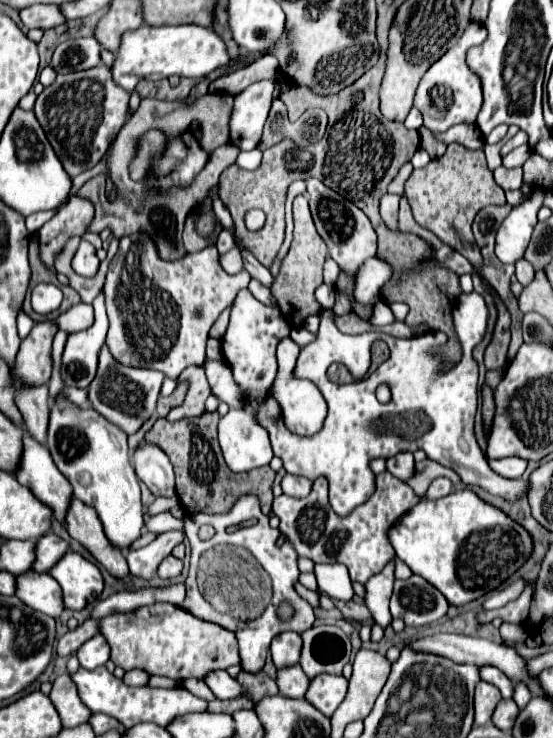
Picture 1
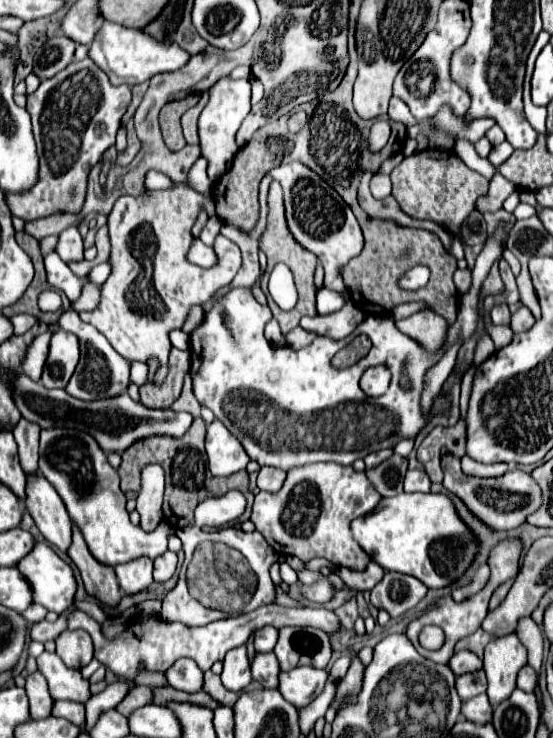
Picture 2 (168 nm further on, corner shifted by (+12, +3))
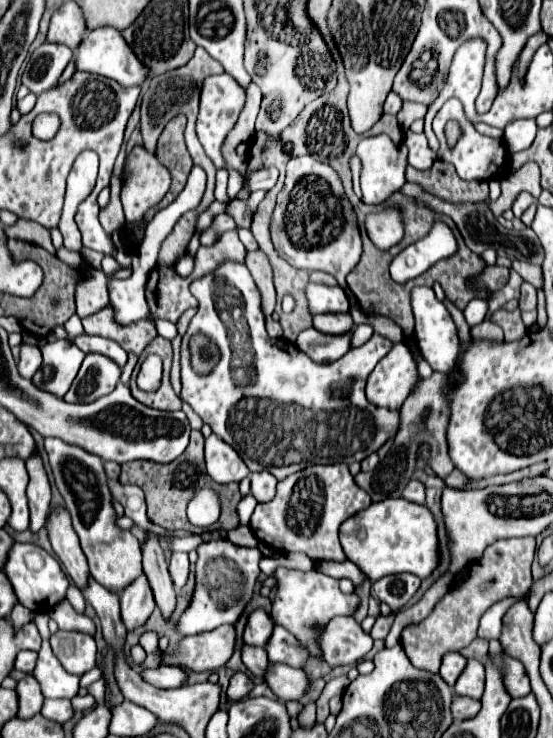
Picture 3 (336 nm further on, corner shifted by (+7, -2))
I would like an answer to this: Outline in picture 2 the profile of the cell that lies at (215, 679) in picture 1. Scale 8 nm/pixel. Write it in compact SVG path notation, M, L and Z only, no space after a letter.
M180 658L172 668L168 668L168 672L164 676L166 676L168 684L176 690L200 692L204 686L204 674L196 666L196 662L192 662L190 658Z

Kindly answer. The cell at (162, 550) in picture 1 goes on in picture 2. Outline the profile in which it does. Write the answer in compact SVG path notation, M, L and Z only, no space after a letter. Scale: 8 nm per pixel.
M134 558L132 562L120 564L114 570L116 570L122 592L126 592L126 594L138 594L154 582L150 558Z

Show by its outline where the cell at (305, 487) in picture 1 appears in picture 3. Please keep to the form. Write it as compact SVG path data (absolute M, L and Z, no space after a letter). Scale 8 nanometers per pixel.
M269 471L251 473L251 495L259 503L271 501L275 497L275 485L277 485L277 479L273 475L269 475Z

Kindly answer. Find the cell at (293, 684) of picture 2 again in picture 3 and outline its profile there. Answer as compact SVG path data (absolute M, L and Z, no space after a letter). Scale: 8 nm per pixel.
M269 663L265 683L281 701L297 701L309 687L309 681L301 669L281 663Z

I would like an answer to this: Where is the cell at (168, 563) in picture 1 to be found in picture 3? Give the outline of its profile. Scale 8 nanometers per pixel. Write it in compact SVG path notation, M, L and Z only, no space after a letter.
M173 553L173 559L169 563L169 573L171 573L177 589L181 589L187 583L187 577L189 577L189 557L187 557L187 553Z

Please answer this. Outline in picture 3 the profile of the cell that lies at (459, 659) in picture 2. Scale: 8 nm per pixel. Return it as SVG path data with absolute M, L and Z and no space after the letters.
M449 653L441 661L439 675L441 675L441 679L445 679L445 683L449 683L449 687L453 687L463 669L465 669L465 657L461 653Z

